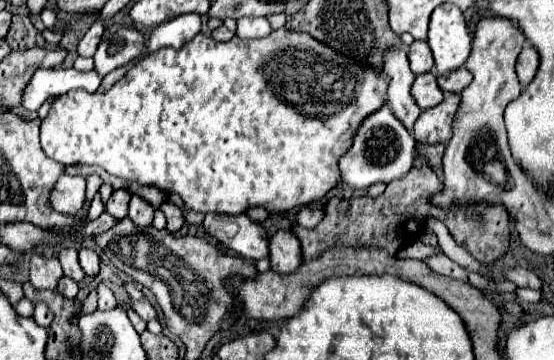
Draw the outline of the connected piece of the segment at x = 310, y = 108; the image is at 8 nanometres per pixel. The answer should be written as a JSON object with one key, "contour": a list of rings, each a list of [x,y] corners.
{"contour":[[[274,30],[266,38],[260,40],[242,40],[234,36],[230,42],[218,42],[204,34],[196,34],[190,42],[182,48],[160,48],[156,52],[146,54],[134,68],[130,68],[124,78],[120,78],[108,92],[86,92],[86,90],[72,90],[62,94],[54,100],[52,110],[46,120],[42,120],[40,134],[42,134],[42,150],[56,162],[70,166],[70,164],[98,164],[106,172],[132,172],[132,180],[146,186],[156,186],[164,192],[176,192],[182,196],[184,204],[196,212],[224,212],[224,214],[242,214],[250,206],[264,206],[268,212],[286,212],[290,208],[314,202],[324,198],[324,194],[340,182],[338,172],[338,156],[348,150],[352,144],[352,134],[356,134],[356,126],[378,110],[384,104],[388,88],[388,78],[380,72],[370,70],[368,66],[360,66],[350,58],[332,52],[332,48],[322,46],[308,34],[298,34],[294,30]]]}

